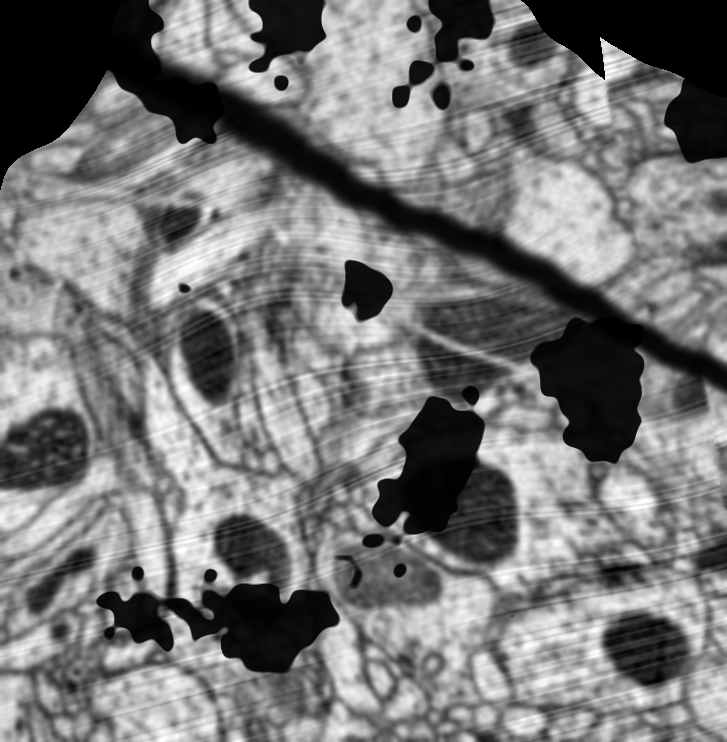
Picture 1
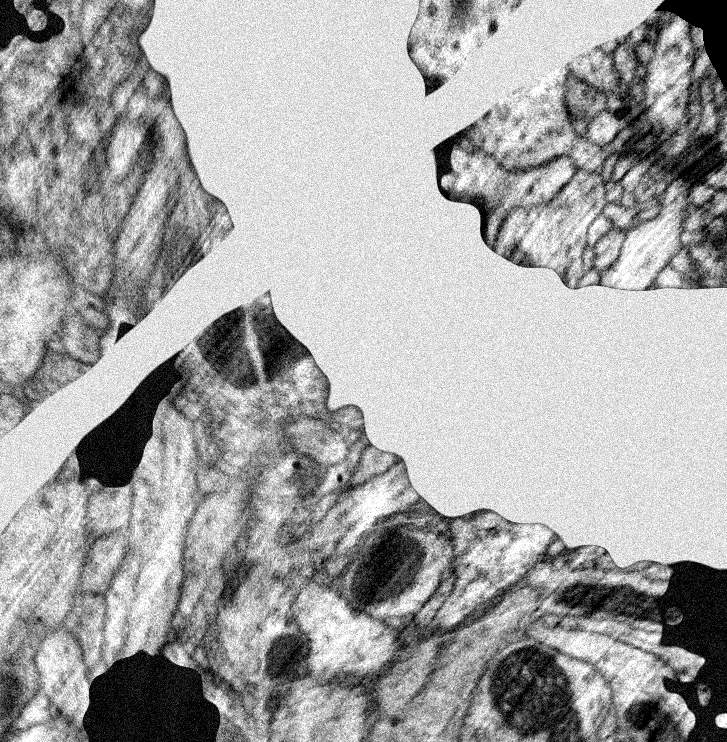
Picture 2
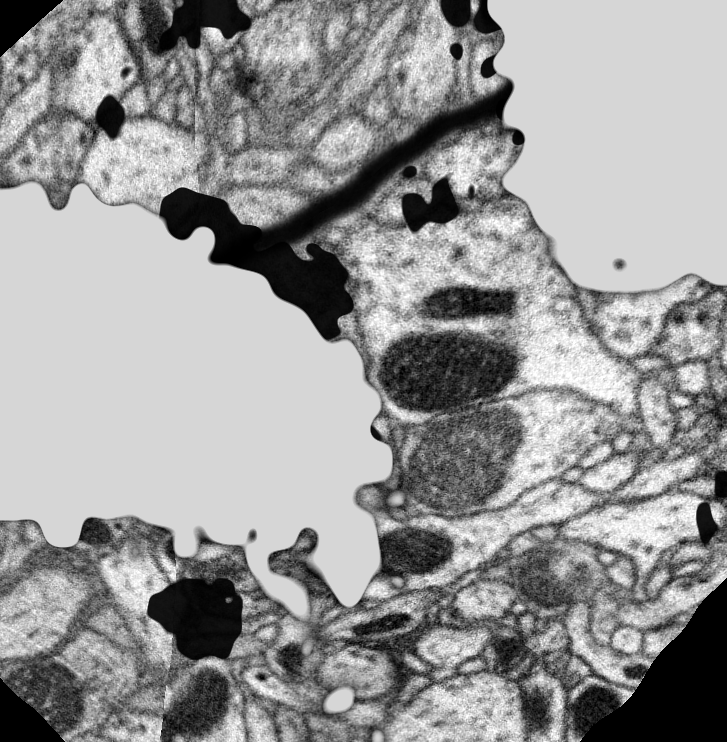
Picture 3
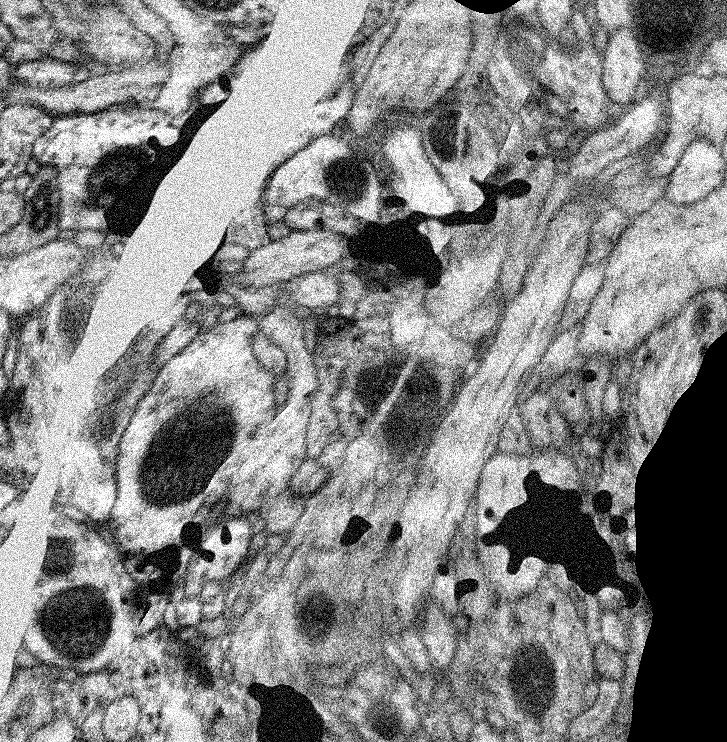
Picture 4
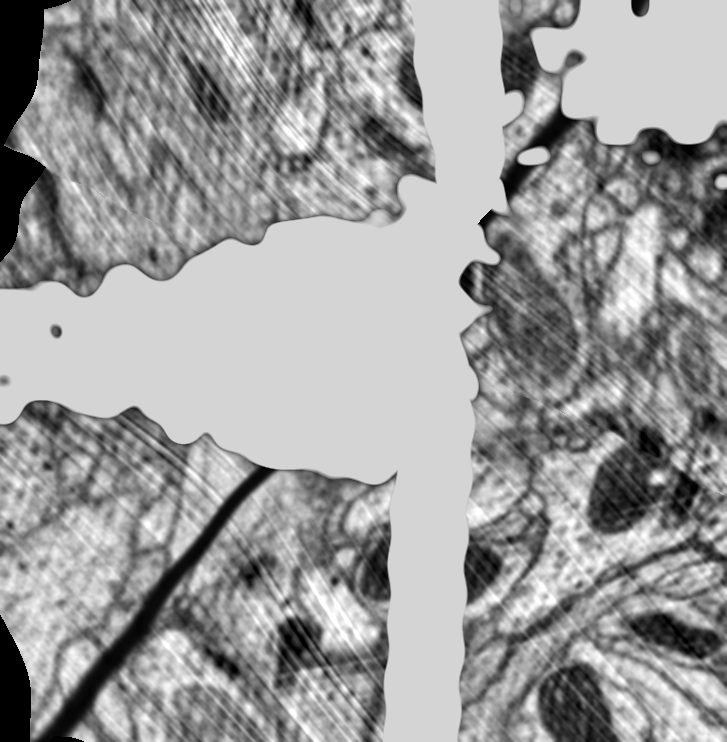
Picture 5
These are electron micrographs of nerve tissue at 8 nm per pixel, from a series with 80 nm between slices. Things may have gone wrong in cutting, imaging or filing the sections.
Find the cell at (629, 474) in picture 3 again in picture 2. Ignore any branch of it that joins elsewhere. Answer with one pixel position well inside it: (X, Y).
(608, 249)

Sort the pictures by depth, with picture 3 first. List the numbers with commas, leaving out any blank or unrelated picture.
3, 2, 5, 1, 4

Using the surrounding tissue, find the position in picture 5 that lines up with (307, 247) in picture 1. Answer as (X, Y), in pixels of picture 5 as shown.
(295, 496)

